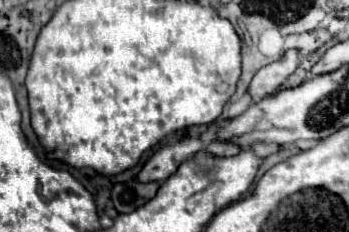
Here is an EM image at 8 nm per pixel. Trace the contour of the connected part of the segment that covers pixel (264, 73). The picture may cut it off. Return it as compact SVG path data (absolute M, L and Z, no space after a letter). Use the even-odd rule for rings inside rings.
M287 50L277 62L263 66L251 80L249 92L253 94L255 100L261 100L265 96L271 96L279 90L279 86L297 70L301 62L301 52L299 50Z

